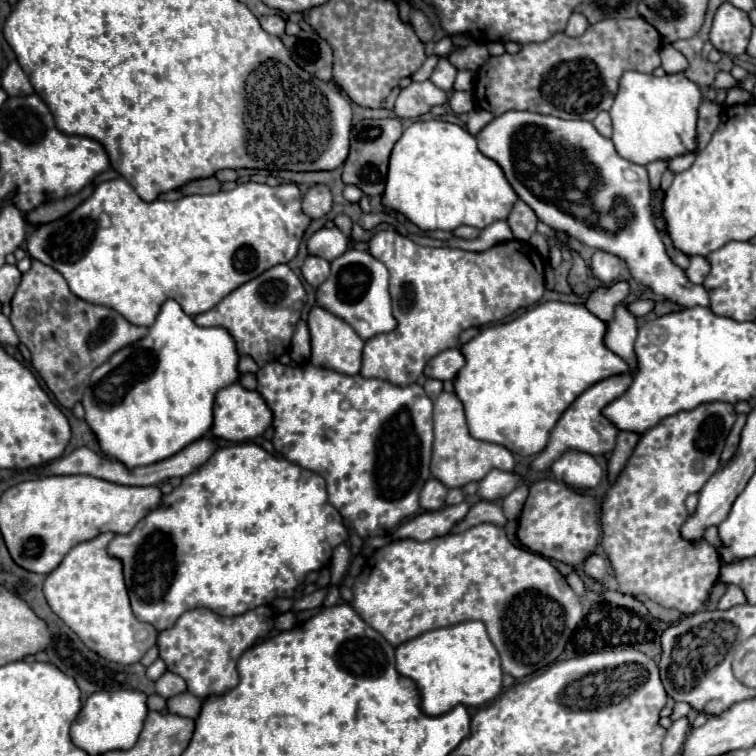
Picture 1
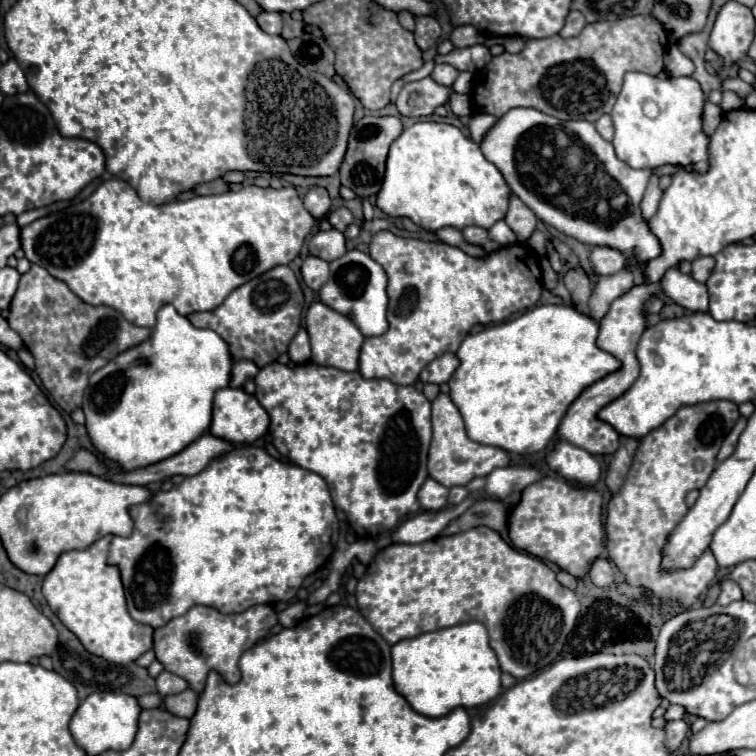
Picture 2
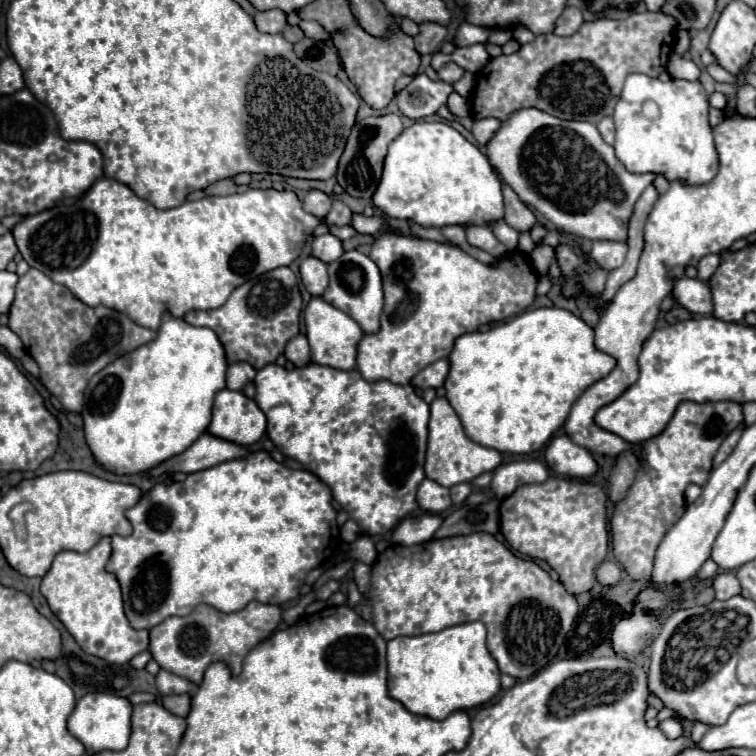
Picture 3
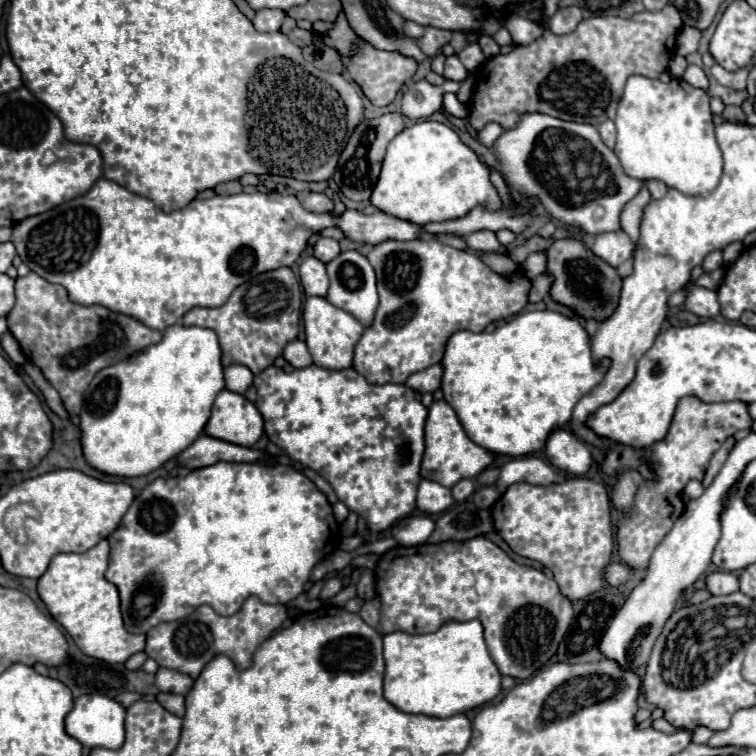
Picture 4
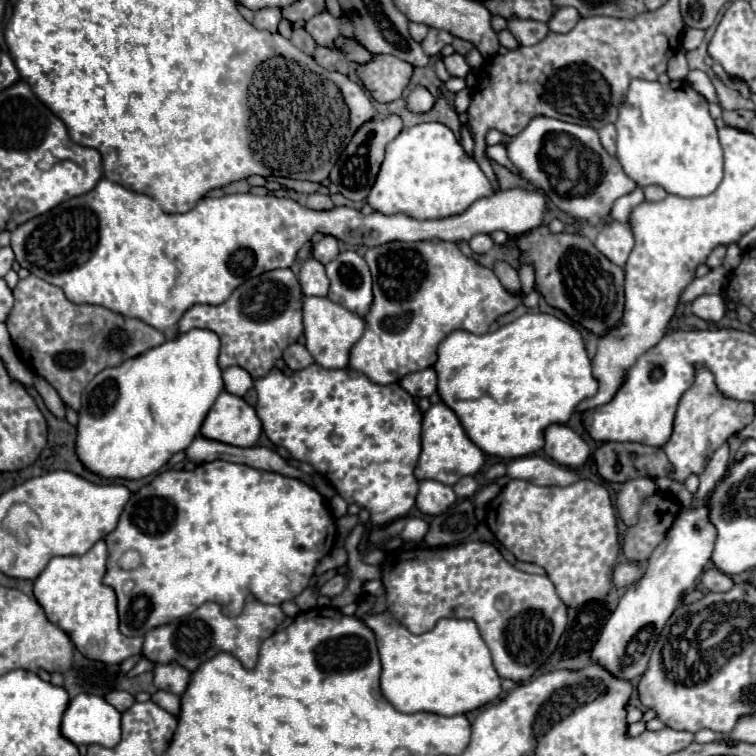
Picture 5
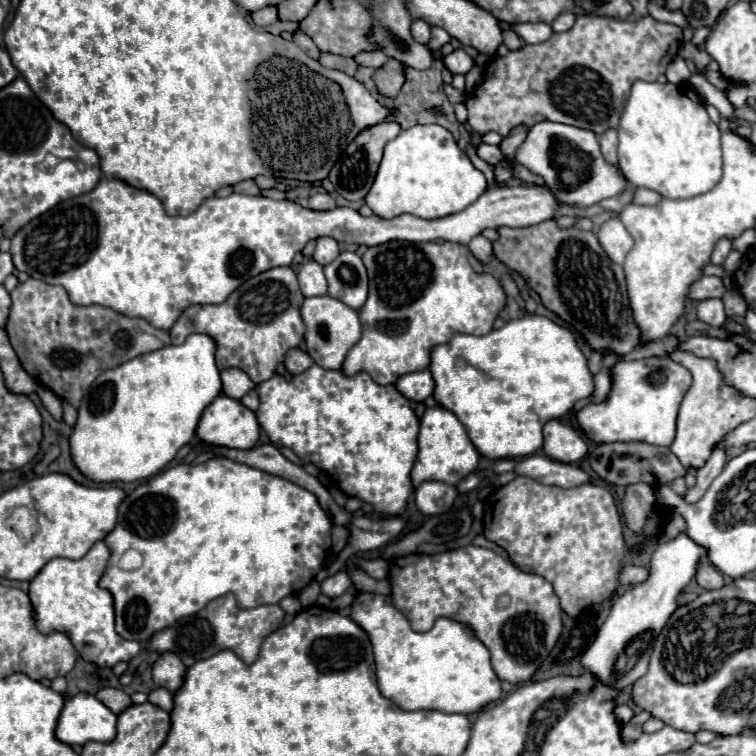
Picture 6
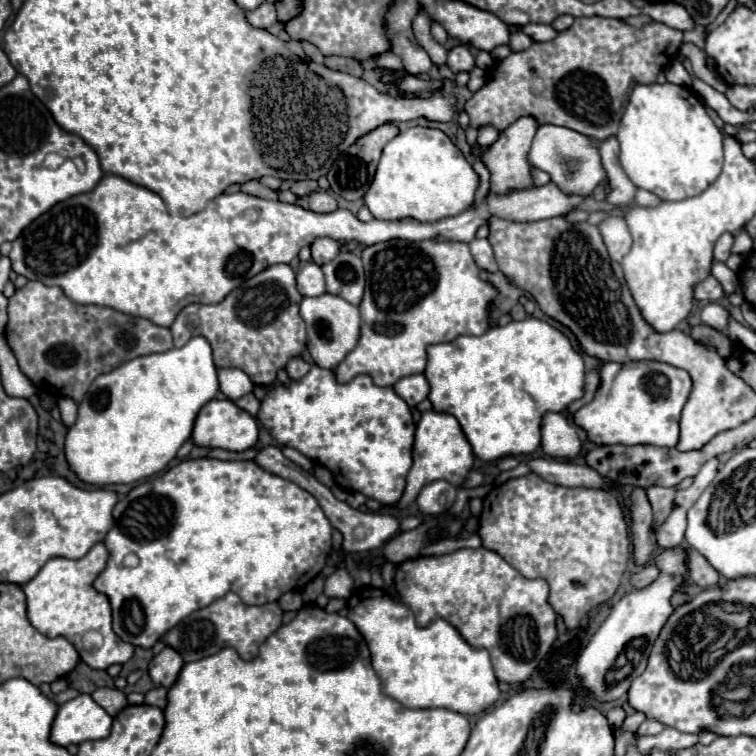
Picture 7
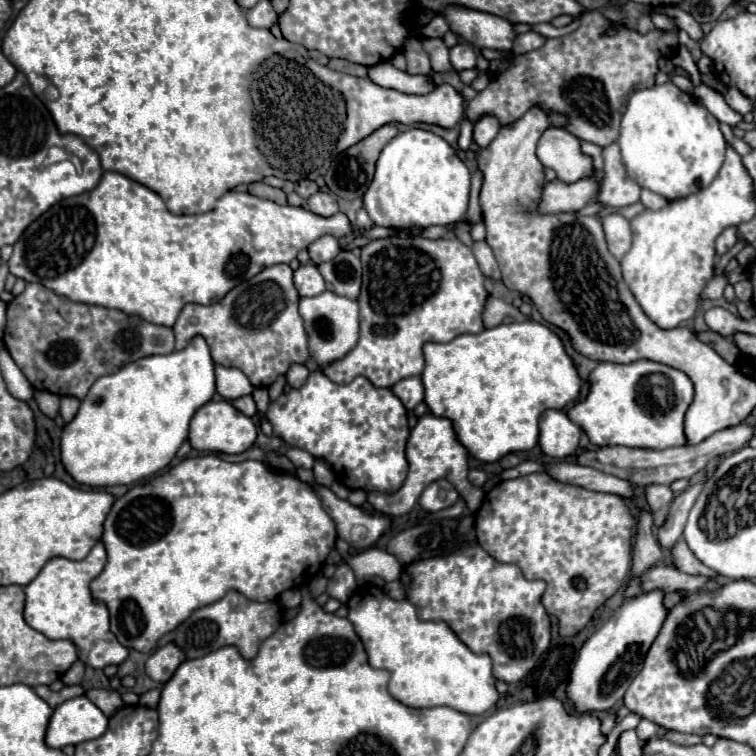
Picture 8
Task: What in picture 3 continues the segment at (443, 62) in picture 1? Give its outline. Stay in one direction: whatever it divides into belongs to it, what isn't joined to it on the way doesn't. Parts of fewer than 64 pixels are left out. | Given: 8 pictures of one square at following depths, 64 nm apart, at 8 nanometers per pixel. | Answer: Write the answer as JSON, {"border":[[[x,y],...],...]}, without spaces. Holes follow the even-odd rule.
{"border":[[[446,64],[446,66],[442,66],[438,72],[438,78],[442,80],[442,82],[448,82],[448,84],[454,84],[456,80],[460,80],[460,76],[464,74],[464,70],[460,68],[460,66],[456,66],[456,64]]]}

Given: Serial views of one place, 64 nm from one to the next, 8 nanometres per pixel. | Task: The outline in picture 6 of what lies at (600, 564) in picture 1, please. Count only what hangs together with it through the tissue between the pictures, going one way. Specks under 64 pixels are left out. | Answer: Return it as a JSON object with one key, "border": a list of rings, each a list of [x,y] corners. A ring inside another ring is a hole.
{"border":[[[626,564],[622,570],[620,570],[620,584],[622,586],[634,586],[634,584],[640,584],[648,578],[648,570],[642,568],[642,566],[634,566],[634,564]]]}

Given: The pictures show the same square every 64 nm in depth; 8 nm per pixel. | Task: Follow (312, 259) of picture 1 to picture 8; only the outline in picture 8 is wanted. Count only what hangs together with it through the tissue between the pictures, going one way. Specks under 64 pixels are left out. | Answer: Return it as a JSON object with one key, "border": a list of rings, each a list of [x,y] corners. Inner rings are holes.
{"border":[[[304,264],[294,272],[294,284],[300,296],[318,296],[322,294],[324,288],[324,278],[318,272],[316,264]]]}

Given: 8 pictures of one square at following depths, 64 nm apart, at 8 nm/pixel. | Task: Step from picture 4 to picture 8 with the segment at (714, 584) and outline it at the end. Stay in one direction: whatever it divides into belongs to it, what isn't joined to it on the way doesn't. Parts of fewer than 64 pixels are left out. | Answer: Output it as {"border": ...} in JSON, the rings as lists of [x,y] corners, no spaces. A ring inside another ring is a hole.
{"border":[[[680,540],[680,542],[672,548],[672,556],[674,556],[676,568],[682,570],[682,572],[686,572],[686,574],[704,576],[704,578],[708,578],[708,580],[714,580],[714,578],[718,576],[712,568],[704,566],[704,564],[694,556],[694,552],[688,548],[688,544],[686,544],[684,540]]]}

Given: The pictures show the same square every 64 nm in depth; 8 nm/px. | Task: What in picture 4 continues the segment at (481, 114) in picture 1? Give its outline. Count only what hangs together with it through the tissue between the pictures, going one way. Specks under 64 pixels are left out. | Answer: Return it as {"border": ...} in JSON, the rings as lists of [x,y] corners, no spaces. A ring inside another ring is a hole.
{"border":[[[488,122],[482,130],[478,130],[476,138],[478,138],[480,144],[484,144],[484,146],[490,148],[490,146],[496,142],[496,138],[498,138],[500,134],[502,134],[502,126],[496,124],[496,122]]]}

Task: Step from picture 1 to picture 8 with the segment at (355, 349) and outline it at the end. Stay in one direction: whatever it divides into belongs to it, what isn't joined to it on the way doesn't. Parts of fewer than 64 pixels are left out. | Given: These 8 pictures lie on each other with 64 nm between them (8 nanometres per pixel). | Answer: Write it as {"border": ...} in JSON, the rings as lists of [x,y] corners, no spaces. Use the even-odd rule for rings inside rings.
{"border":[[[322,292],[314,298],[300,298],[300,316],[304,320],[304,328],[308,334],[308,348],[318,366],[324,368],[344,354],[348,354],[358,342],[358,302],[338,296],[334,292]]]}

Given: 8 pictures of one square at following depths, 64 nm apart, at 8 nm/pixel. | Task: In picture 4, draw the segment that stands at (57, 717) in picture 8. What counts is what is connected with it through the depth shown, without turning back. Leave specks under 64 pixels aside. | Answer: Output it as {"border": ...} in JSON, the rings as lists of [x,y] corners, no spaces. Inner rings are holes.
{"border":[[[84,694],[76,698],[72,712],[66,716],[66,732],[78,742],[82,742],[86,748],[118,750],[124,744],[124,736],[126,736],[124,718],[126,718],[126,708],[114,698],[102,694]]]}

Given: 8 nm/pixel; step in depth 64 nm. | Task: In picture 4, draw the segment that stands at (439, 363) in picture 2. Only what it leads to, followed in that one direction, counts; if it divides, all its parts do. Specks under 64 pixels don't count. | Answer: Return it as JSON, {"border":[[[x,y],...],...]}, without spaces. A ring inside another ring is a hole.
{"border":[[[434,364],[434,366],[428,366],[426,370],[420,370],[416,374],[412,374],[408,380],[406,380],[406,386],[410,386],[412,390],[424,394],[424,392],[434,392],[440,388],[440,382],[442,382],[442,364]]]}

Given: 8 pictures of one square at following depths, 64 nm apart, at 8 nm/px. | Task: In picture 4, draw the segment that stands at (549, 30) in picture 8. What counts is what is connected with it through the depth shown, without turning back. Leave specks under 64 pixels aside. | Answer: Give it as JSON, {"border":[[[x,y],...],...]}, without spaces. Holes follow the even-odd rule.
{"border":[[[512,14],[506,18],[506,28],[510,30],[514,44],[532,44],[544,32],[536,22],[518,14]]]}

